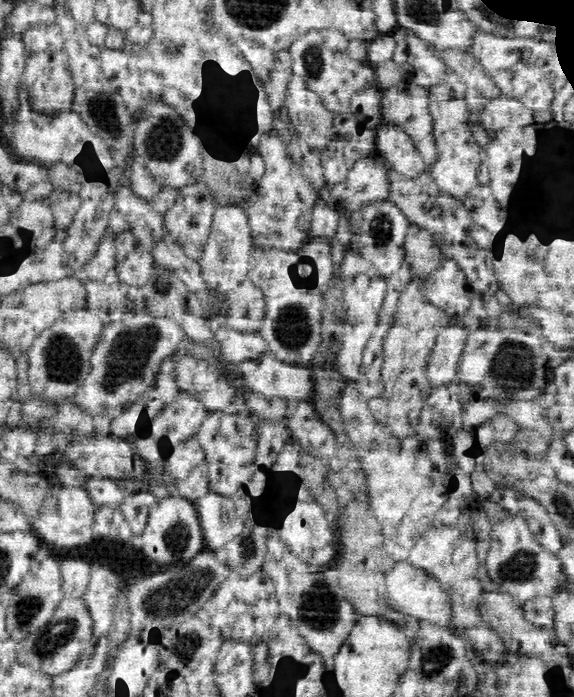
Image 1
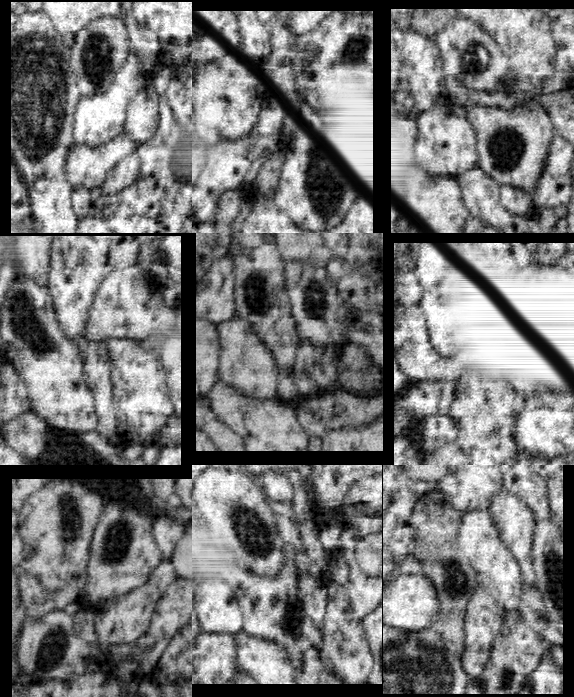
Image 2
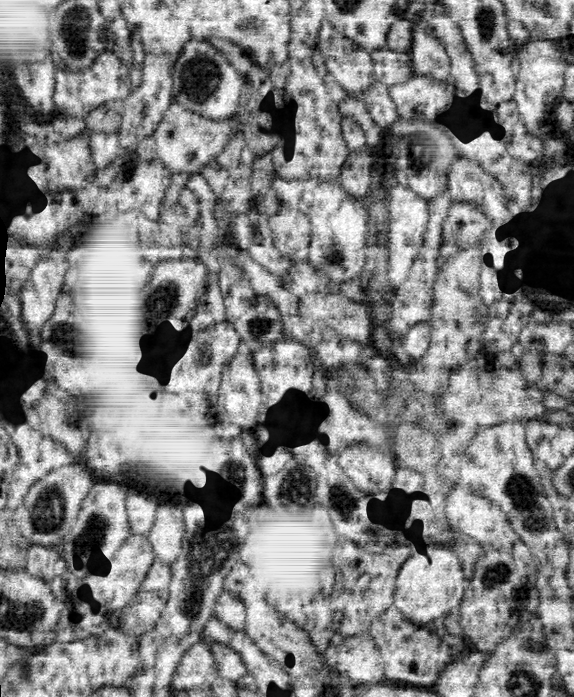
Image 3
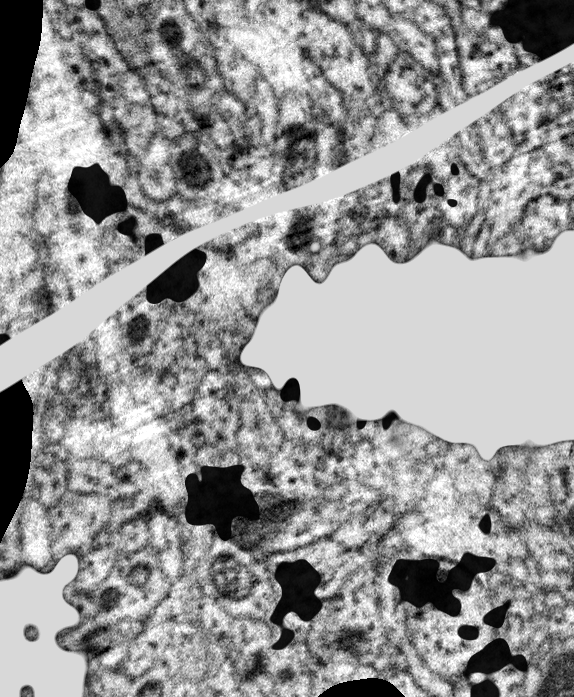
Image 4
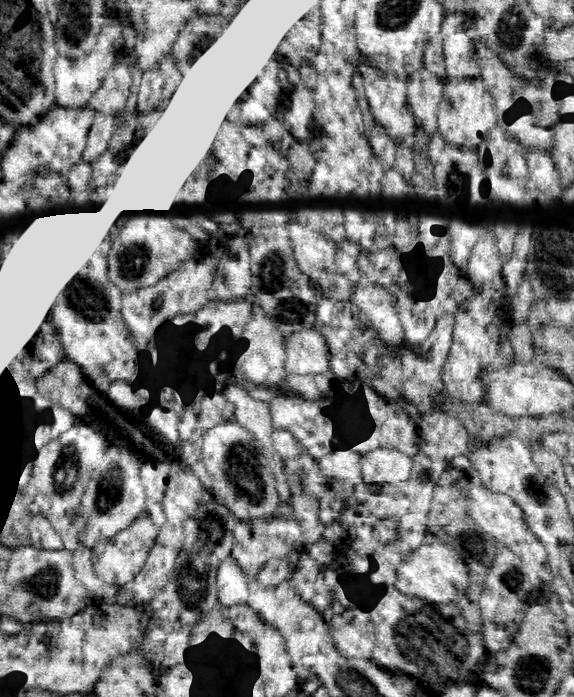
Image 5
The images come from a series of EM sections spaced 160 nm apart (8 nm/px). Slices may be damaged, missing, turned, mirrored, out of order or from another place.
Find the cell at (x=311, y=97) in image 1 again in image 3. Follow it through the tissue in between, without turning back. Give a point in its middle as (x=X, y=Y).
(x=353, y=68)

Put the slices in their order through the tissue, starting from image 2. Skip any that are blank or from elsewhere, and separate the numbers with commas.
2, 5, 3, 1, 4

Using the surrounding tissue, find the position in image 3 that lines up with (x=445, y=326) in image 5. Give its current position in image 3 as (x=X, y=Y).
(x=424, y=341)

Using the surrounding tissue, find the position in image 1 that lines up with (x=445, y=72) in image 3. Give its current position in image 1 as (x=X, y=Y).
(x=414, y=150)

